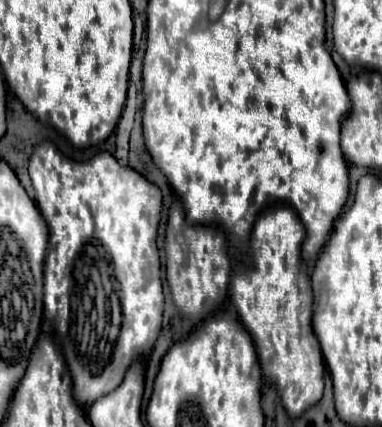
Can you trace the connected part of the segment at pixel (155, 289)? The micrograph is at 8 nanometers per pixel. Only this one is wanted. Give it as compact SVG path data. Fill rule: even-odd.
M51 141L35 147L29 159L29 175L35 189L35 203L49 227L45 315L53 325L55 337L59 335L73 375L75 399L83 407L89 407L95 399L119 387L135 357L149 357L161 327L161 263L155 245L161 217L161 189L135 169L121 165L109 151L97 153L89 161L75 161L65 157Z

